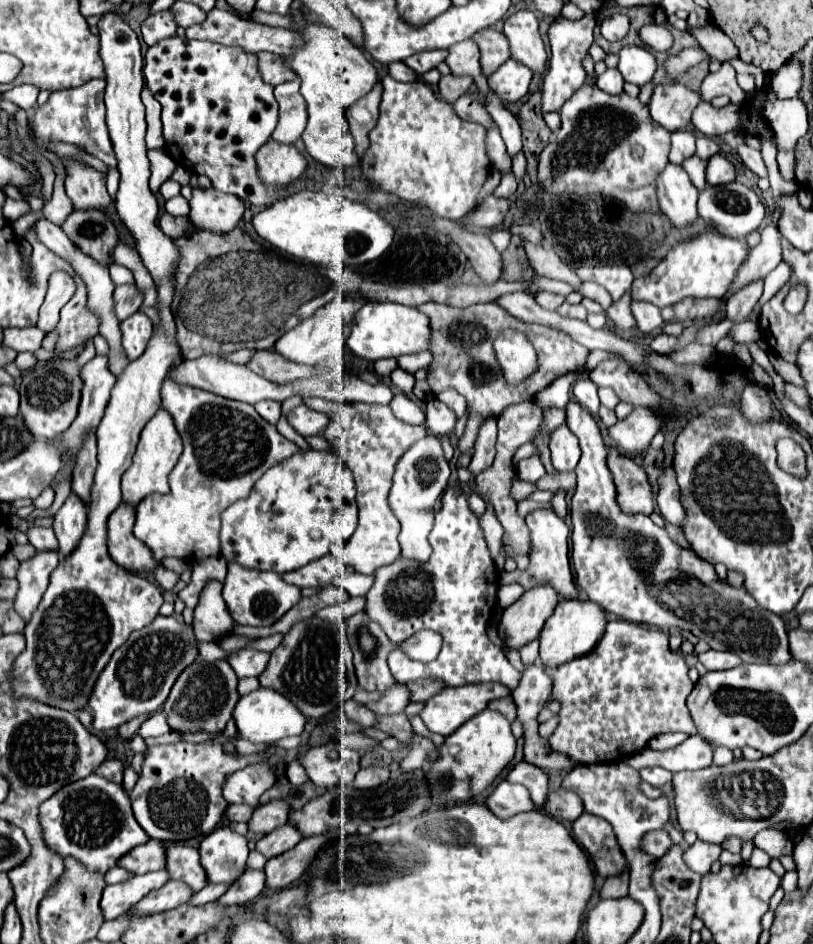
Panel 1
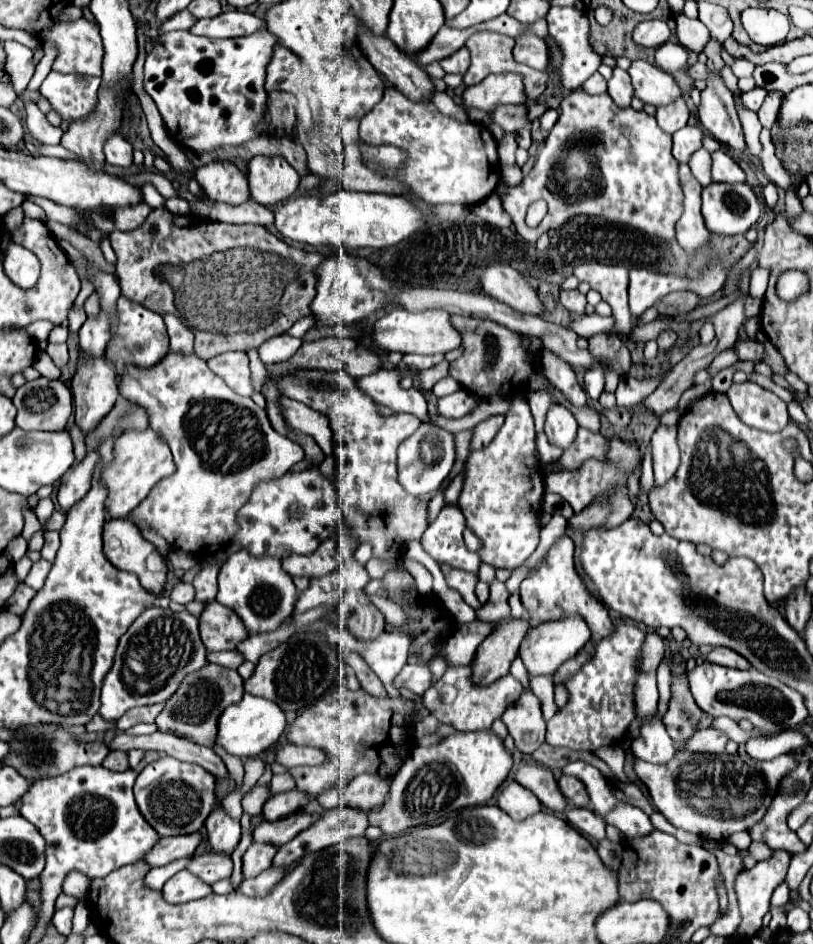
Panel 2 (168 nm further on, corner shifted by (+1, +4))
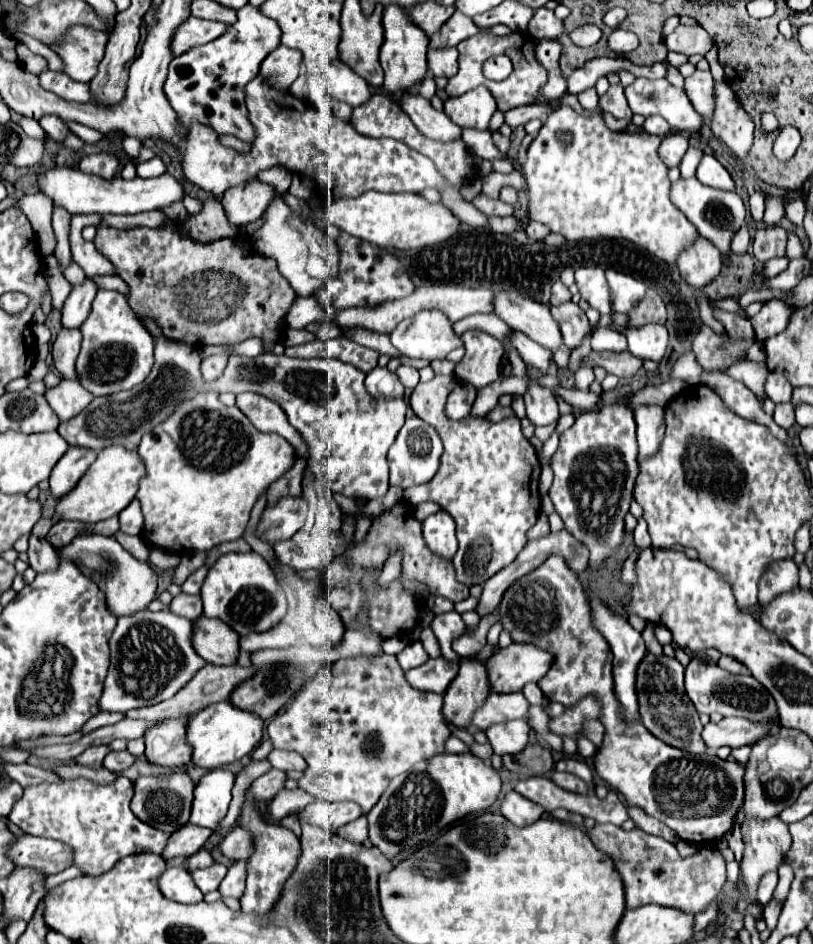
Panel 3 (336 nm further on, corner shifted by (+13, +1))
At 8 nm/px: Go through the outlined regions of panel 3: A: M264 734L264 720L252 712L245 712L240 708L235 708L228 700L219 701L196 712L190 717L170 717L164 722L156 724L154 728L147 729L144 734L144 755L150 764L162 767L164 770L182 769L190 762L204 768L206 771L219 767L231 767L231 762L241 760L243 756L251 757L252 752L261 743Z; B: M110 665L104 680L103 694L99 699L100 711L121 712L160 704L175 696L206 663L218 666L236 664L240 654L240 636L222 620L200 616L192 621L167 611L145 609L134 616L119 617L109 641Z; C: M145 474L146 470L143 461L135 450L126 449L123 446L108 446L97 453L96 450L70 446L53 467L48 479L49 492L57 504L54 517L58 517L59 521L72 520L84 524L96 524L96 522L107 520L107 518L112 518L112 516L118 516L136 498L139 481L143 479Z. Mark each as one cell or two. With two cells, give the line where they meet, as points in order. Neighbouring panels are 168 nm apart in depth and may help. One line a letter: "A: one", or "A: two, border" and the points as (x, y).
A: two, border (188, 717), (185, 726), (185, 741), (191, 749), (191, 761)
B: two, border (194, 621), (191, 645), (205, 663)
C: two, border (98, 453), (72, 488), (55, 499)

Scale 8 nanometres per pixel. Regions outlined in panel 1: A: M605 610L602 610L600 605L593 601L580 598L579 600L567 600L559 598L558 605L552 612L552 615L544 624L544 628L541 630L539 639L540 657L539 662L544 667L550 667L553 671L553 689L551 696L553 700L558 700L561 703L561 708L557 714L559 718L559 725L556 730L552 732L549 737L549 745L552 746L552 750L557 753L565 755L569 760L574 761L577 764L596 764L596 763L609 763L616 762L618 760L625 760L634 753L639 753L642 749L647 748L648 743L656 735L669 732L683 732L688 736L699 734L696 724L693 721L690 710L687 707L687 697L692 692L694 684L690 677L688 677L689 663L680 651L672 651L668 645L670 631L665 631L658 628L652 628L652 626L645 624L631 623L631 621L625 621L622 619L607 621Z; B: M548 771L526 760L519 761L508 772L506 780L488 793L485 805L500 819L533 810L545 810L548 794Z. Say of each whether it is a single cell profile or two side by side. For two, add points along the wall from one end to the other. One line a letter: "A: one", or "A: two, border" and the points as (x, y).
A: two, border (609, 622), (604, 627), (603, 634), (588, 652), (563, 662), (553, 669)
B: two, border (506, 780), (521, 784), (529, 793), (537, 809)

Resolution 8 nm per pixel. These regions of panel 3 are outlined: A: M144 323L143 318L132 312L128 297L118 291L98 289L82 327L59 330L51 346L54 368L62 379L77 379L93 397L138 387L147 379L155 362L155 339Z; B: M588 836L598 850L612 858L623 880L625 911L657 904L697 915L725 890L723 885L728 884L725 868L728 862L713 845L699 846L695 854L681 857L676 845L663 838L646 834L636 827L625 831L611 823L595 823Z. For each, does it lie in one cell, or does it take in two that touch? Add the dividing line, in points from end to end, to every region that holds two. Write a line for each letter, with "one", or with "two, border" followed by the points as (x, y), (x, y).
A: two, border (80, 329), (80, 348), (74, 364), (77, 374), (76, 378)
B: one

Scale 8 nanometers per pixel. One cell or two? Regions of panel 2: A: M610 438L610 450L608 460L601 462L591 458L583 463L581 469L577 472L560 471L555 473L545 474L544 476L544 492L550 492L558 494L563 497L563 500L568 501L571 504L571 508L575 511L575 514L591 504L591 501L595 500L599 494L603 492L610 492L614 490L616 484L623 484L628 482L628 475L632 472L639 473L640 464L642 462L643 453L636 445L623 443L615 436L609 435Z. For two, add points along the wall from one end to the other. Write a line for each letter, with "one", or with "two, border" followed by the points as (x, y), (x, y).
A: one

